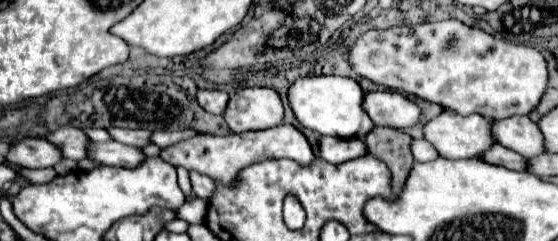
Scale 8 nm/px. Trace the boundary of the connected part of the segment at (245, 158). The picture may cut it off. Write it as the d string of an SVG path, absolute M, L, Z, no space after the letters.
M281 124L281 126L275 126L275 128L269 128L269 130L259 130L259 132L241 132L241 134L229 134L229 136L211 136L211 134L197 134L189 140L181 140L173 146L167 146L161 150L159 154L163 160L167 160L169 164L173 166L183 166L187 170L197 170L199 174L205 174L217 182L225 182L225 184L231 184L235 180L235 176L239 174L239 170L255 164L255 162L263 162L263 160L271 160L271 158L291 158L291 160L297 160L299 164L307 166L311 160L313 160L313 150L309 146L309 142L305 140L305 136L293 128L293 126L287 126L287 124Z

